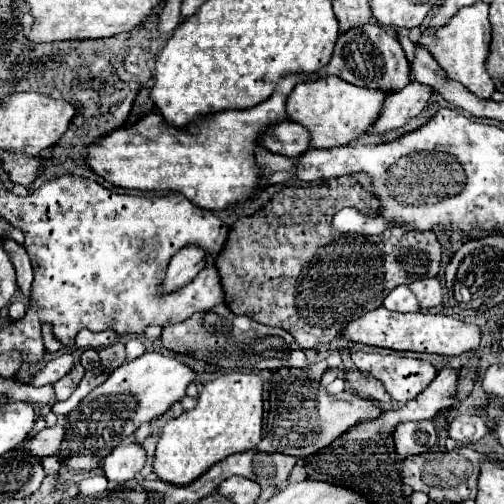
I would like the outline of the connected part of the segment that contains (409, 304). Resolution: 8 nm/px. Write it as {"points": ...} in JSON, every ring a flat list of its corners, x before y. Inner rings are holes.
{"points":[[398,285,386,299,384,299,384,307,390,311,398,311,398,313,412,313,412,311,420,311,418,299,414,299,414,293,410,293,408,285]]}

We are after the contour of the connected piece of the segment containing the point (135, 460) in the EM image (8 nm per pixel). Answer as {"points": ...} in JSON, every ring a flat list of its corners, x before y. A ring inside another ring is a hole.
{"points":[[124,443,116,447,106,459,104,459,104,475,110,483,124,483,128,479,134,479,134,475,144,467,146,451,136,443]]}

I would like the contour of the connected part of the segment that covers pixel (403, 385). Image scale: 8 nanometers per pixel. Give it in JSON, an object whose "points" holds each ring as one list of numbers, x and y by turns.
{"points":[[356,351,352,353,352,361,360,371,368,371,380,379,396,403,414,399,436,377,436,369,428,361,412,357]]}

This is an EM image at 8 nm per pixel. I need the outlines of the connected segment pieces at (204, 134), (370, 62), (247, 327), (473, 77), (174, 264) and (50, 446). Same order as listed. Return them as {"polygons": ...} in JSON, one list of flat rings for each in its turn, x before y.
{"polygons":[[[288,79,278,81,274,93,244,111,220,111,200,119,190,131,180,131,162,119,160,113,150,113,132,127,120,127,96,141,88,149,90,167,124,189,140,191,178,191,194,205,210,211,222,211,232,205,246,203,268,185,256,163,256,149,266,129,288,121,284,103,292,91]],[[366,23,358,29,350,29,350,33,340,33,332,59,326,67,322,67,314,75,306,75,306,79,322,79,336,75,348,83,354,83,358,87,376,87,376,89,388,89,390,93,400,89,400,85,406,85,410,81,410,63,402,51,402,45,398,43,398,37,388,33,382,25]],[[218,305,210,311,194,313,190,319,166,325,162,329,162,347,172,353,190,353,198,359,226,369,272,369,278,371,282,367,298,367,306,369,306,353,304,349,298,349,298,343,294,337,280,329,280,327,268,327,262,325,246,315,234,315,226,305]],[[476,1,474,5,460,9,450,19,448,25,436,31,424,31,418,39,418,43,432,53,432,57,448,73,450,79,460,81,468,91,472,91,476,97,482,97,482,99,488,99,494,93,494,81,486,71,490,41,492,41,492,29,488,23,488,3,484,1]],[[188,247,188,249,180,249,168,265,166,277,160,285,160,293,168,295,172,291,182,289,186,283,190,283,202,269,206,263,206,253,198,247]],[[64,425,46,427,44,431,36,433,32,439,26,441,26,449,28,449,32,455,38,455,38,457,54,455,56,451,60,451,64,437,66,437,66,427,64,427]]]}

